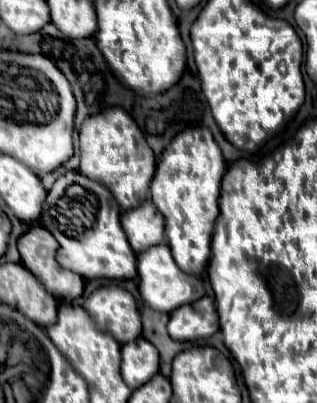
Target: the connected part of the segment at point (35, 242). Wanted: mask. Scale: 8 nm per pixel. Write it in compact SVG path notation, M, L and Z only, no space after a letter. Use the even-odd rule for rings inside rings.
M29 227L19 237L17 247L21 253L21 263L45 285L51 295L71 301L83 293L83 279L73 271L65 271L65 267L55 261L59 243L45 227Z

